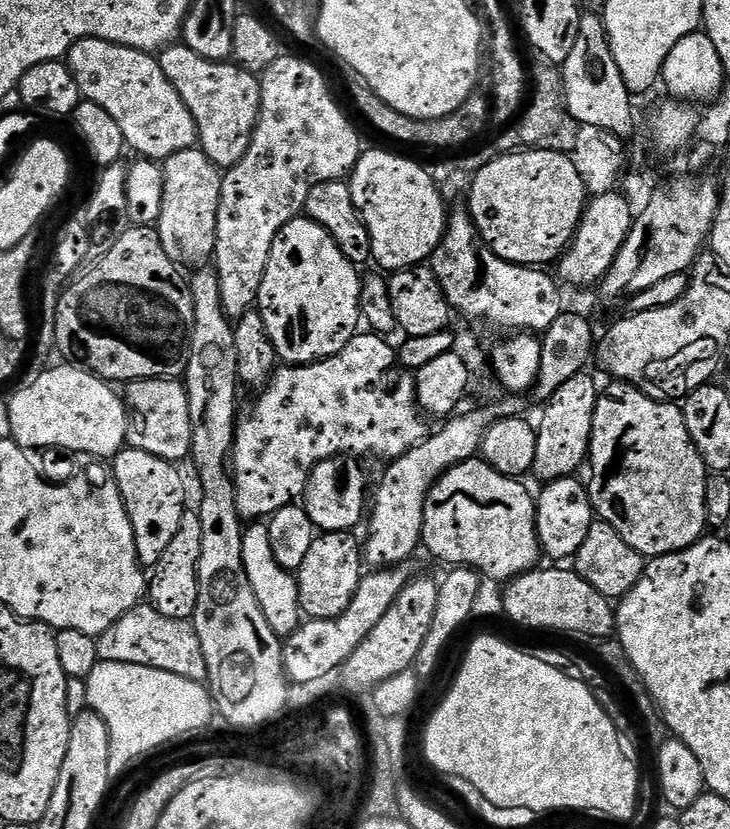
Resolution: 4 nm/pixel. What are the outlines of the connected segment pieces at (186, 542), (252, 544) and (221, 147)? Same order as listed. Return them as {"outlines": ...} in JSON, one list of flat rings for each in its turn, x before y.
{"outlines":[[[185,511,182,523,174,534,170,546,158,558,155,568,151,569,146,584,146,596,159,614,166,618,191,621,198,606,198,558,202,554,202,522,199,511]],[[252,522,245,527,242,562,246,566,246,578,250,578,250,590,254,590,254,598,258,598,258,606,262,606,266,622,270,622,270,630,274,630,281,638,287,638,302,623,299,586,297,577,289,569,283,568,278,558,274,558,274,546,270,546,270,530,267,523]],[[183,42,169,44,159,53,158,59,166,78,170,78,174,90,178,90,182,102,186,102,186,110,190,110,194,118,200,151,204,152,206,158,210,158,210,162,214,162,217,168,233,168,242,158,242,154,246,154,260,117,260,82,257,73,248,72,235,62,202,58,202,54,194,54,194,50,190,50]]]}

